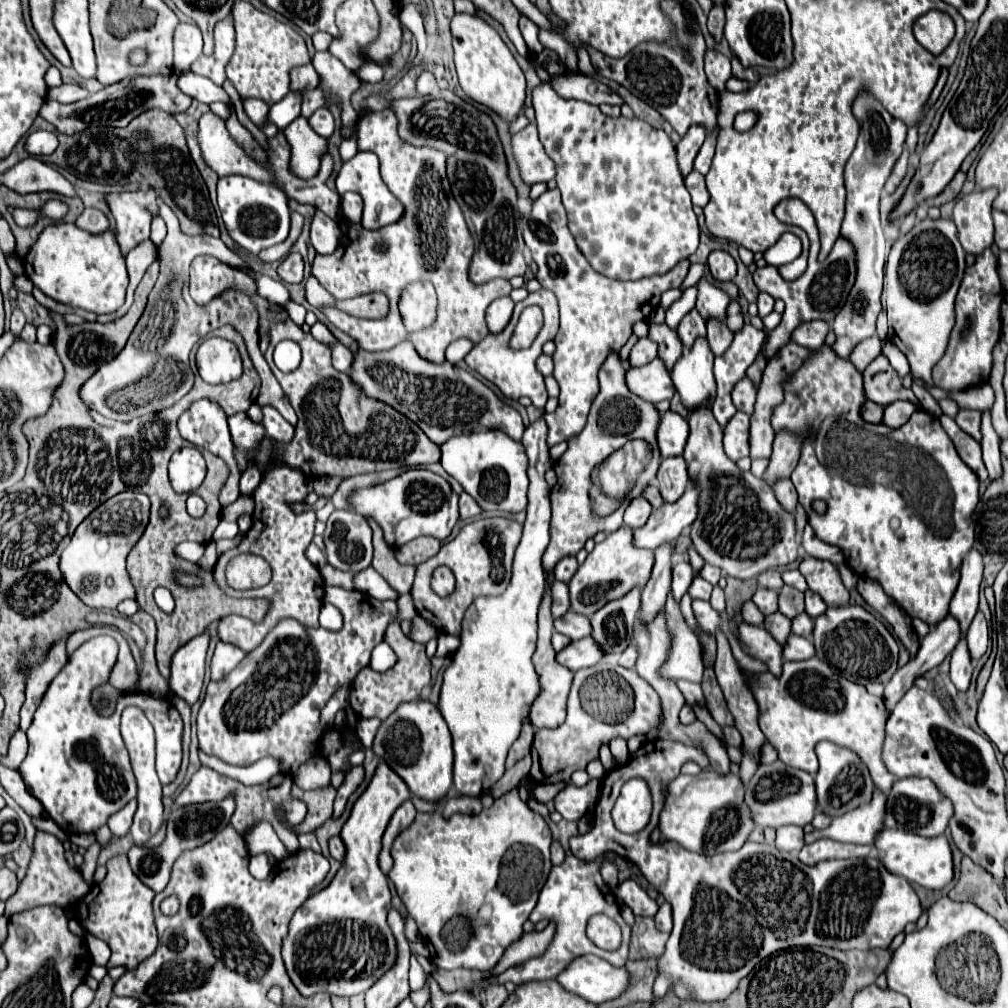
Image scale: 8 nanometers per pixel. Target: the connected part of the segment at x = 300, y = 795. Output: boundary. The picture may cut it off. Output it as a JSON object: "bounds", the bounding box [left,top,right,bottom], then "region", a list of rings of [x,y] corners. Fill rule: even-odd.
{"bounds":[291,783,335,835],"region":[[[293,783],[291,794],[295,799],[301,799],[307,805],[305,819],[294,828],[297,835],[313,833],[327,819],[331,819],[331,815],[333,815],[333,799],[335,799],[335,789],[331,785],[327,789],[321,789],[321,791],[301,791]]]}

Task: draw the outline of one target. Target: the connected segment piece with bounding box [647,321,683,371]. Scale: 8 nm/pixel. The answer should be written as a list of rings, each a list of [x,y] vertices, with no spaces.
[[[649,321],[649,335],[647,337],[653,339],[659,345],[659,359],[663,359],[663,363],[671,371],[673,363],[683,353],[683,343],[681,343],[677,331],[673,331],[667,323],[653,323],[653,321]]]

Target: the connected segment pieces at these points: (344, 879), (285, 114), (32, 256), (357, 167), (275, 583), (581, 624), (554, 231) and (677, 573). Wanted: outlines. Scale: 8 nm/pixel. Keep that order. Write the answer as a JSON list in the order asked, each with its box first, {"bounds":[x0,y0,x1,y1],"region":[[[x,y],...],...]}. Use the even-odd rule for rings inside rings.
[{"bounds":[283,761,409,995],"region":[[[381,761],[377,771],[353,805],[349,819],[343,825],[341,839],[347,847],[345,863],[337,871],[331,885],[305,901],[305,907],[293,915],[289,937],[285,939],[283,959],[293,985],[301,995],[325,991],[329,995],[365,993],[377,979],[387,973],[397,961],[397,943],[387,923],[391,909],[391,891],[387,877],[377,865],[383,831],[395,809],[409,799],[409,787]]]},{"bounds":[269,91,302,125],"region":[[[290,91],[281,101],[271,105],[269,121],[275,125],[289,125],[301,114],[302,96]]]},{"bounds":[21,223,129,315],"region":[[[73,223],[49,225],[21,263],[33,285],[57,303],[81,307],[97,315],[113,313],[125,303],[129,275],[125,267],[125,255],[121,253],[111,229],[93,235]]]},{"bounds":[337,151,403,229],"region":[[[363,151],[357,153],[353,159],[345,161],[339,175],[337,175],[337,191],[345,193],[345,191],[357,191],[363,197],[363,219],[361,225],[367,229],[379,229],[383,225],[395,223],[397,219],[401,219],[403,215],[403,207],[399,203],[399,199],[385,187],[381,175],[379,175],[379,159],[373,151]]]},{"bounds":[215,449,323,651],"region":[[[269,449],[269,463],[265,467],[267,471],[261,477],[261,483],[255,491],[255,513],[253,513],[253,527],[243,535],[241,547],[237,551],[229,551],[229,555],[221,555],[215,565],[215,579],[219,583],[219,577],[225,577],[225,565],[239,553],[253,553],[261,555],[273,569],[273,579],[259,589],[251,591],[225,591],[231,597],[267,597],[271,601],[271,611],[267,613],[263,623],[253,623],[251,619],[229,615],[223,617],[219,623],[219,637],[221,641],[233,643],[241,647],[243,651],[253,651],[261,645],[261,641],[267,637],[267,633],[281,621],[281,619],[297,619],[303,627],[319,627],[319,609],[323,605],[323,579],[319,569],[307,559],[305,551],[313,539],[315,529],[315,511],[303,511],[293,513],[289,503],[303,503],[305,497],[313,489],[313,479],[309,479],[309,485],[301,481],[297,475],[301,475],[299,469],[289,467],[285,461],[279,459],[277,449]]]},{"bounds":[555,611,593,641],"region":[[[567,611],[561,619],[555,619],[555,631],[571,637],[573,641],[583,639],[587,635],[591,635],[593,627],[591,627],[591,619],[585,615],[577,615],[575,611]]]},{"bounds":[523,189,691,447],"region":[[[549,189],[533,201],[531,213],[523,217],[523,237],[531,249],[533,261],[539,265],[537,281],[555,293],[561,311],[561,327],[555,337],[557,351],[553,353],[553,375],[561,387],[561,395],[557,411],[545,415],[549,425],[547,439],[549,447],[553,447],[581,433],[591,403],[599,391],[599,365],[605,361],[609,349],[621,349],[627,343],[631,325],[635,321],[650,318],[654,310],[653,303],[659,303],[663,291],[675,289],[683,283],[691,263],[689,259],[683,259],[671,271],[639,281],[617,281],[597,273],[593,267],[589,267],[589,261],[579,251],[567,227],[567,213],[561,203],[559,189]]]},{"bounds":[673,563,695,603],"region":[[[677,563],[673,569],[673,599],[679,603],[681,597],[687,593],[689,583],[693,581],[695,573],[689,563]]]}]

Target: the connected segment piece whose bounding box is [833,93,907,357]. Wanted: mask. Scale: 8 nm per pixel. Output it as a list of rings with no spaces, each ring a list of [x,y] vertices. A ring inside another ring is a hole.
[[[861,93],[853,105],[853,113],[861,123],[861,133],[855,151],[851,153],[847,165],[845,165],[845,189],[847,189],[847,207],[845,207],[845,219],[841,225],[841,237],[847,239],[853,245],[855,251],[855,263],[857,263],[857,277],[855,285],[839,311],[839,315],[833,321],[833,331],[837,335],[837,341],[833,345],[835,353],[841,357],[849,357],[857,343],[861,343],[867,337],[875,335],[875,323],[877,315],[881,313],[881,299],[883,289],[883,267],[889,255],[889,247],[881,229],[879,221],[879,197],[885,181],[889,179],[893,165],[897,163],[903,147],[905,147],[905,135],[907,127],[905,123],[891,117],[881,103],[877,103],[873,97]]]

